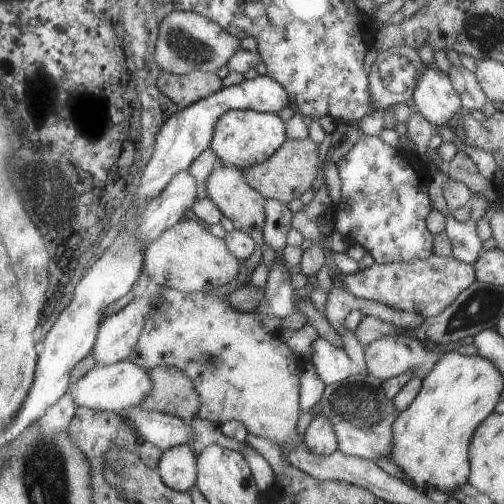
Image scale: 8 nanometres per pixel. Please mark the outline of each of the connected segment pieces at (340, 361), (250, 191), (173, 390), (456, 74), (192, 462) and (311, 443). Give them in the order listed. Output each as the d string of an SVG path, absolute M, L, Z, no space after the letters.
M319 337L313 344L313 358L311 358L317 374L329 386L341 382L354 374L355 365L349 354L342 348L333 346L323 337Z
M222 163L221 166L214 167L211 174L205 180L207 196L215 201L219 206L224 216L229 218L235 228L249 232L255 239L255 252L242 261L242 265L247 268L255 268L259 261L261 261L261 246L264 241L265 223L267 220L267 208L265 202L267 199L256 188L253 188L245 176L243 176L243 169L240 167L230 166Z
M170 365L156 366L149 371L153 392L141 402L141 407L182 418L187 424L198 417L202 407L200 393L189 374Z
M458 64L457 66L451 65L448 73L457 92L463 99L464 107L467 107L470 111L481 110L489 102L489 97L485 94L476 72L471 72L471 70L467 70L467 68Z
M177 445L164 451L158 469L169 488L190 492L197 484L199 458L190 446Z
M320 413L311 421L304 438L307 448L317 456L329 457L340 447L333 422Z

